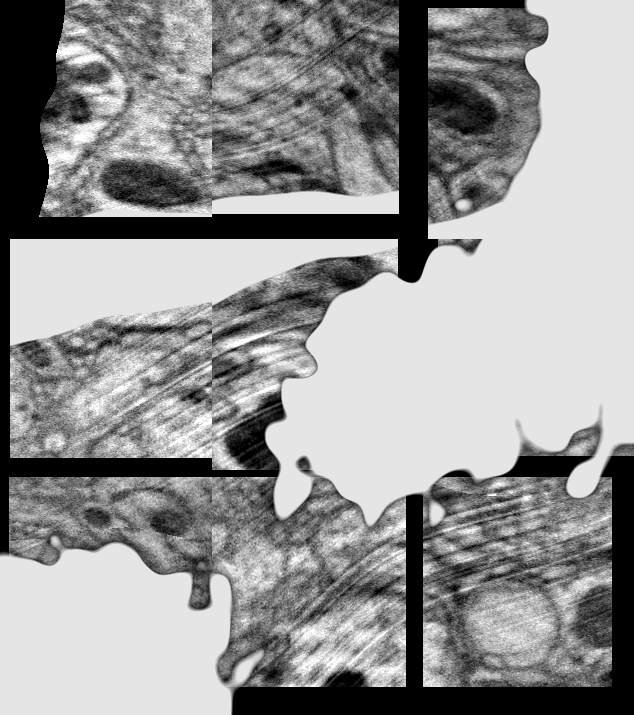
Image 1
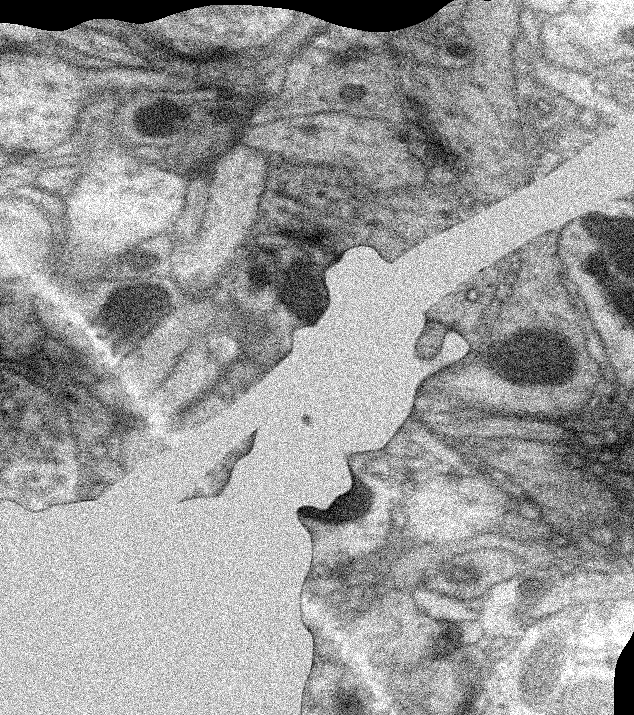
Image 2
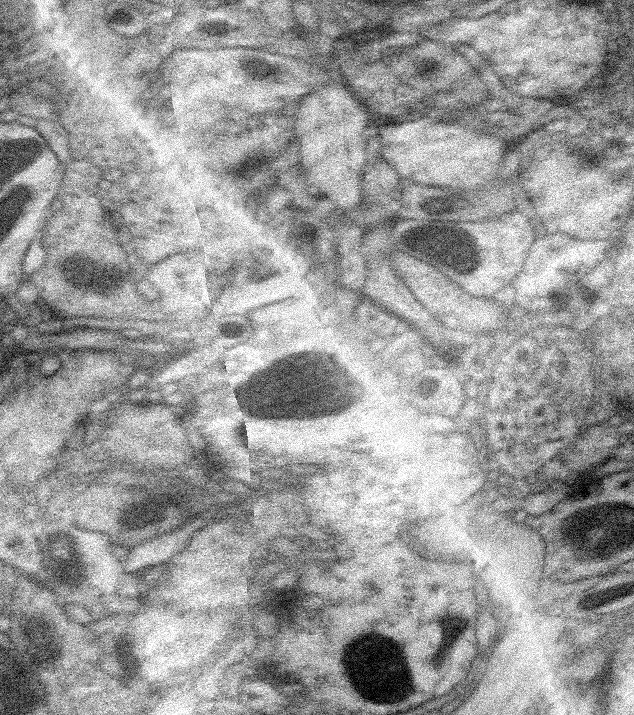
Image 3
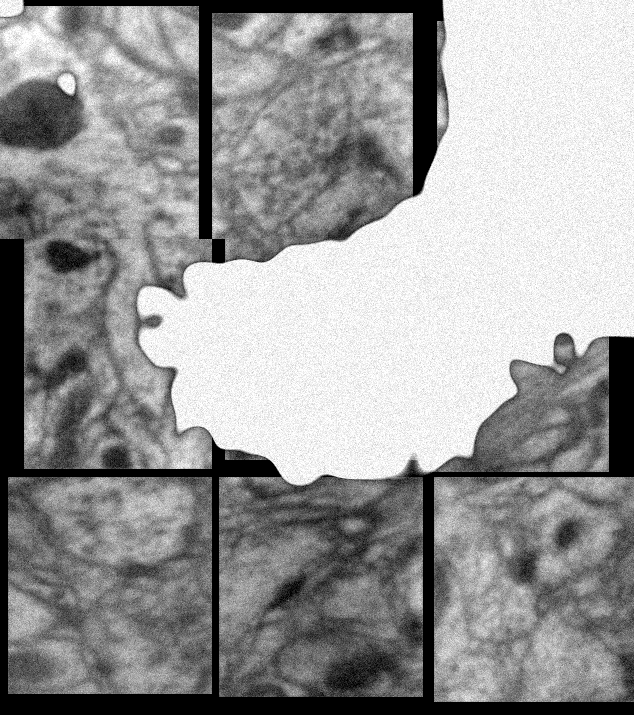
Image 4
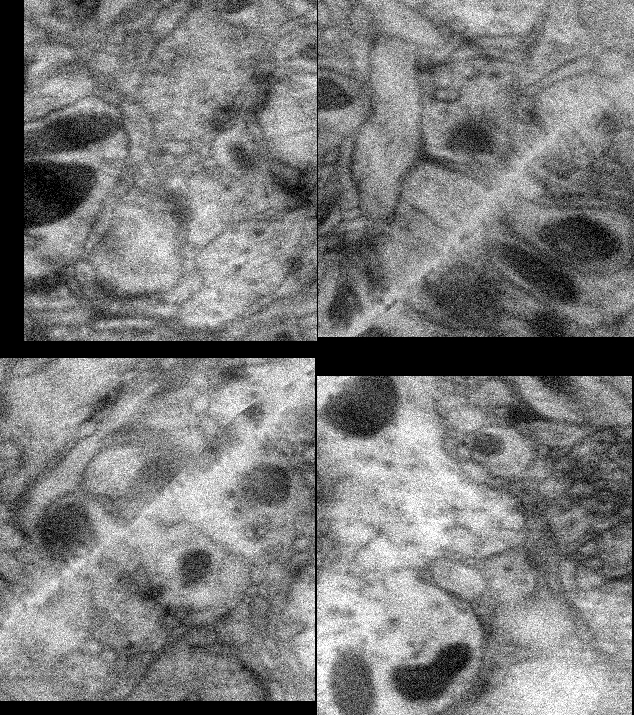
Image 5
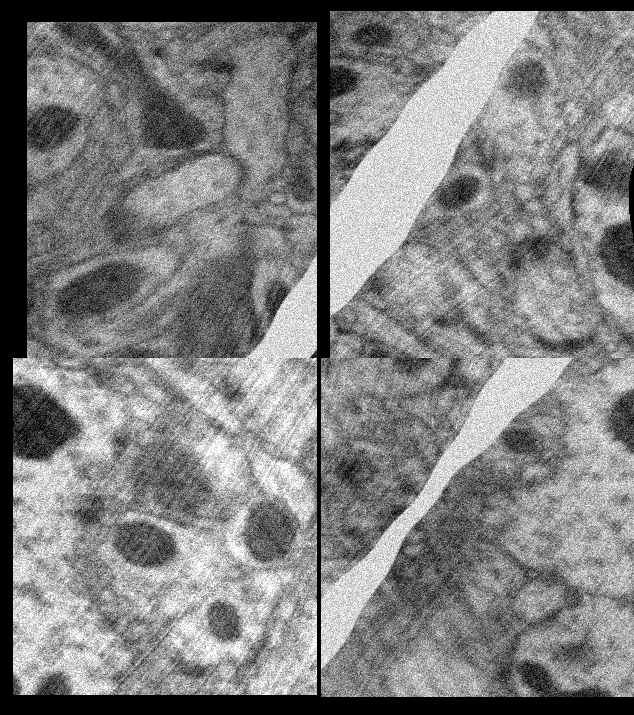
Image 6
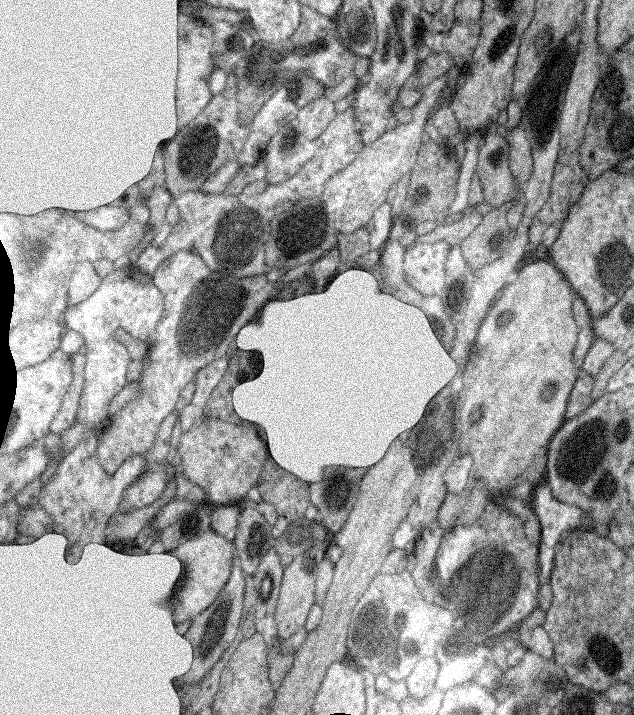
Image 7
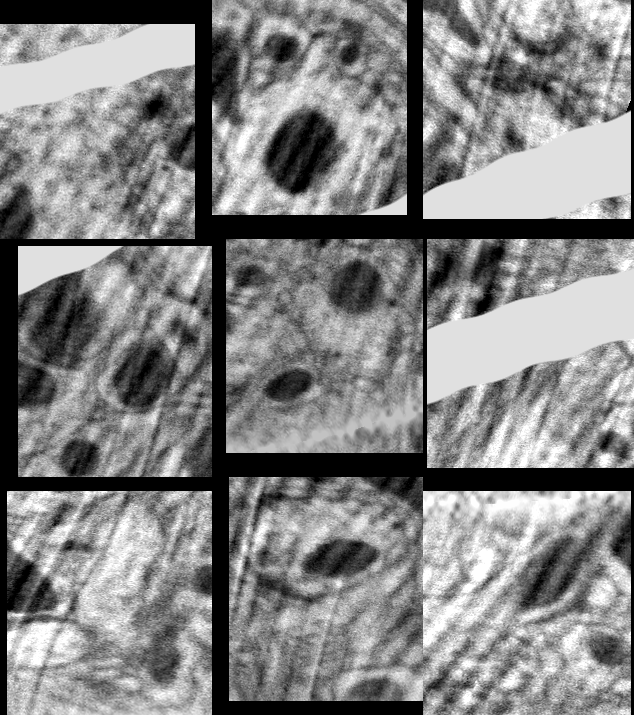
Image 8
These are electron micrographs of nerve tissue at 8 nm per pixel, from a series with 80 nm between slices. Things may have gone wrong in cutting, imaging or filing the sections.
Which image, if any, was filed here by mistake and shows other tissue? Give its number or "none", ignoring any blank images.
7

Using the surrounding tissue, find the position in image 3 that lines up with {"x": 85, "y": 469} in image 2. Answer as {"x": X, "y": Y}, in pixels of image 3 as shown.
{"x": 483, "y": 415}

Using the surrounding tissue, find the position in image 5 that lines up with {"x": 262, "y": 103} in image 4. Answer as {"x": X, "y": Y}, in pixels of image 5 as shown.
{"x": 584, "y": 429}

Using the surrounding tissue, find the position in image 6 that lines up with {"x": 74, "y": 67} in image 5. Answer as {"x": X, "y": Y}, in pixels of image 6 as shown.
{"x": 633, "y": 86}

